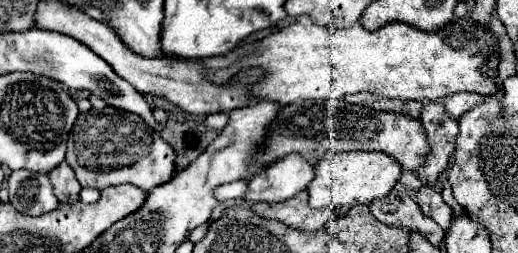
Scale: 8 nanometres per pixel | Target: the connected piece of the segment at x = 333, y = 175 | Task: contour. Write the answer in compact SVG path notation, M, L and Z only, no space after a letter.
M348 151L336 155L328 153L318 161L316 177L308 185L308 193L310 193L308 203L314 209L322 209L322 207L336 209L344 205L352 207L358 203L368 205L374 199L386 197L398 183L400 175L402 175L400 163L388 157L388 153L376 153L376 151Z

